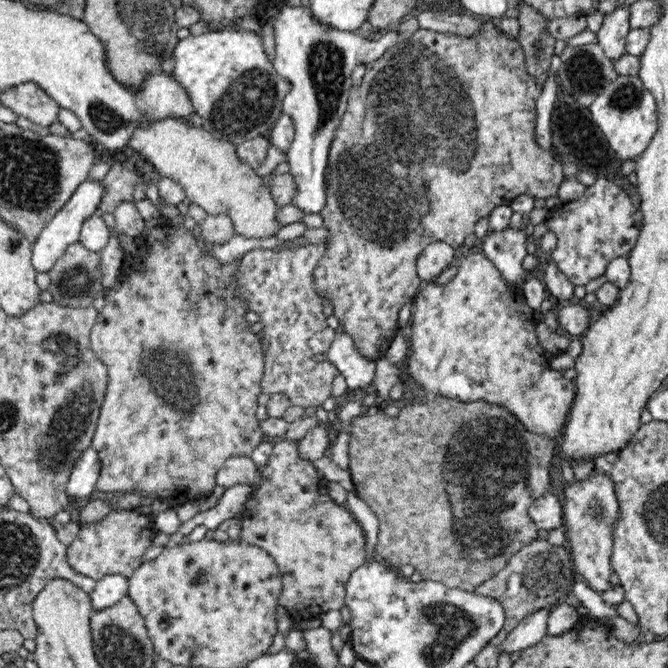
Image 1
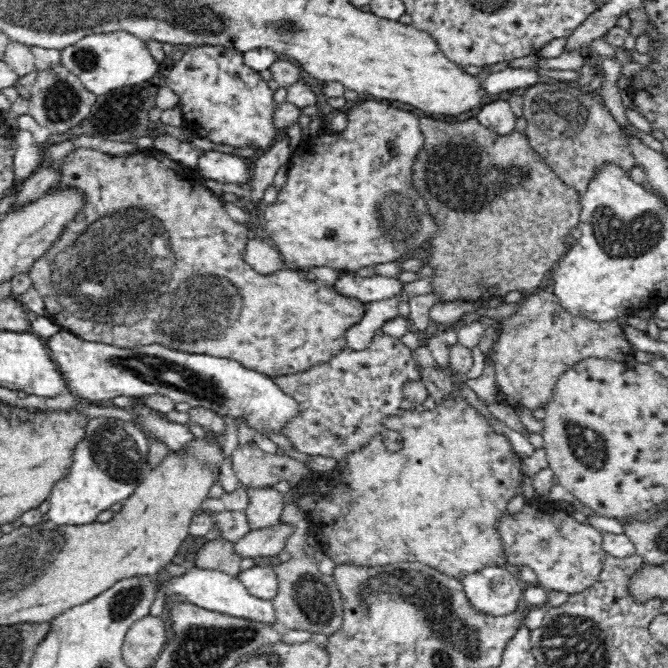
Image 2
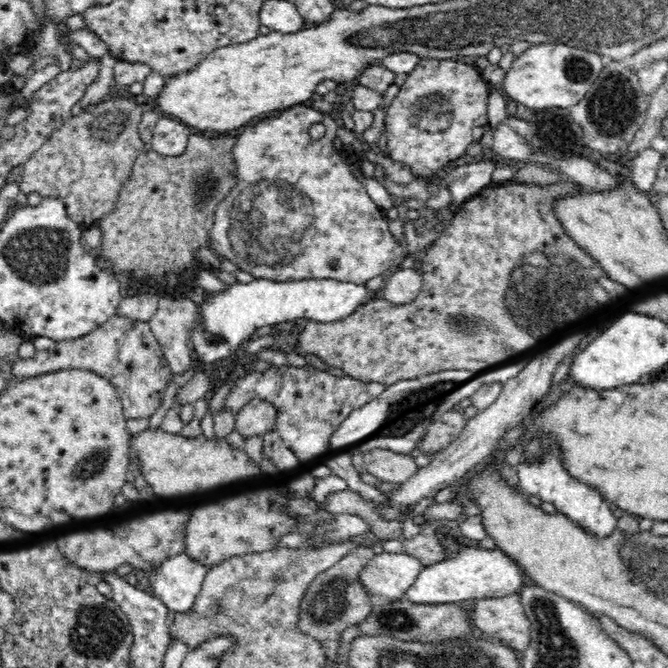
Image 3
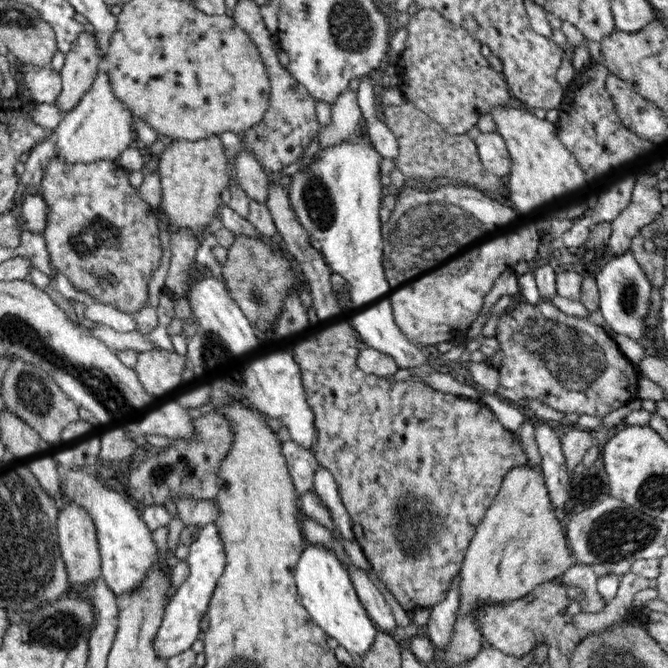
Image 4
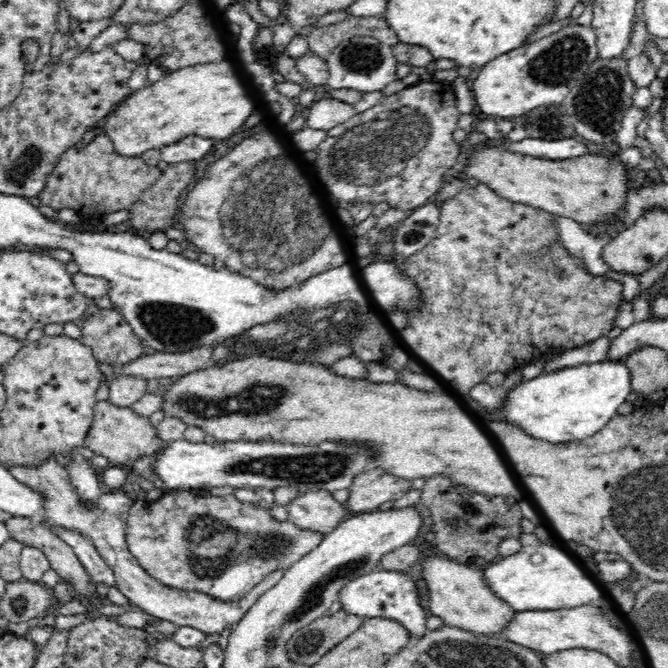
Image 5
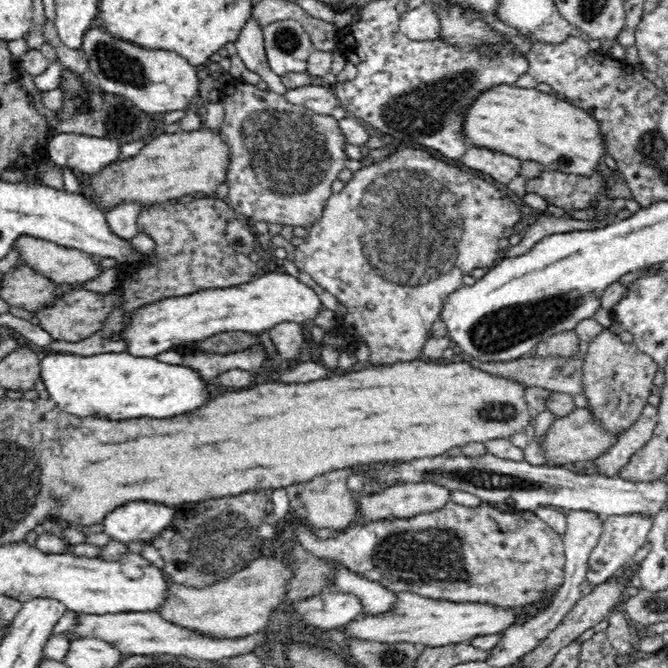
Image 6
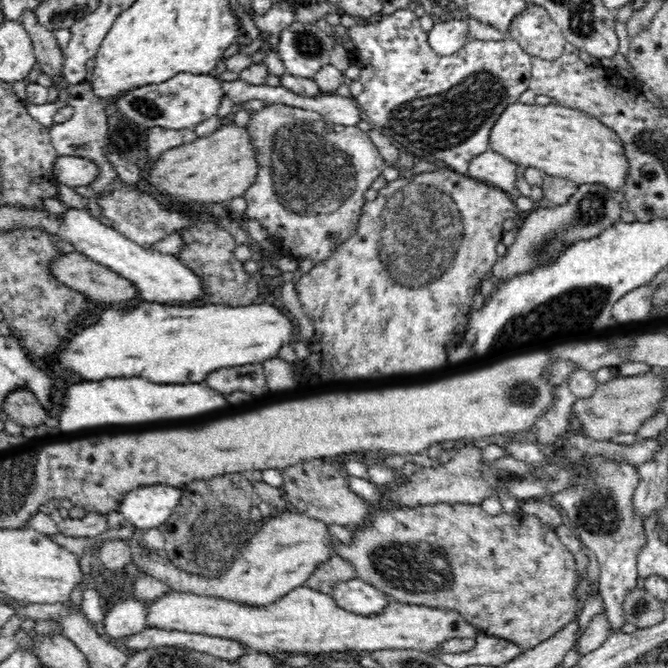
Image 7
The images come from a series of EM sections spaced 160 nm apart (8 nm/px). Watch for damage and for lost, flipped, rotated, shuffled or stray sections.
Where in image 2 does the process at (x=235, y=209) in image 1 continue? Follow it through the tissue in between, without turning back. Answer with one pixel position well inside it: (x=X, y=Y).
(x=30, y=576)

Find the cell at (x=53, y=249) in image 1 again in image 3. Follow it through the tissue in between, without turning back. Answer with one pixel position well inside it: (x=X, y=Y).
(x=477, y=572)

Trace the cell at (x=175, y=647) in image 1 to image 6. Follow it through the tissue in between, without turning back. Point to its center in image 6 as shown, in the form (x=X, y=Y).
(x=617, y=380)

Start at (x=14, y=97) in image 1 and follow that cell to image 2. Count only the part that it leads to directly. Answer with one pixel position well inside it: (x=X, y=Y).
(x=144, y=642)

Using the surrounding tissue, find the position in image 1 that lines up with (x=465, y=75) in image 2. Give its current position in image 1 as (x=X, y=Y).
(x=583, y=483)

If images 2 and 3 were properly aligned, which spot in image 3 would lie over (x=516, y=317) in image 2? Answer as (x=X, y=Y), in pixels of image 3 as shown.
(x=155, y=329)

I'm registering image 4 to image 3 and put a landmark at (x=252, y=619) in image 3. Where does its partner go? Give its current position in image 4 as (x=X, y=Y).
(x=20, y=333)

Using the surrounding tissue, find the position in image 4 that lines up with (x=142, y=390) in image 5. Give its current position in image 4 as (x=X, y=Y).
(x=239, y=167)

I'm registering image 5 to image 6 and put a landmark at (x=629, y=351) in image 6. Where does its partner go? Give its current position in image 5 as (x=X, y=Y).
(x=35, y=343)

